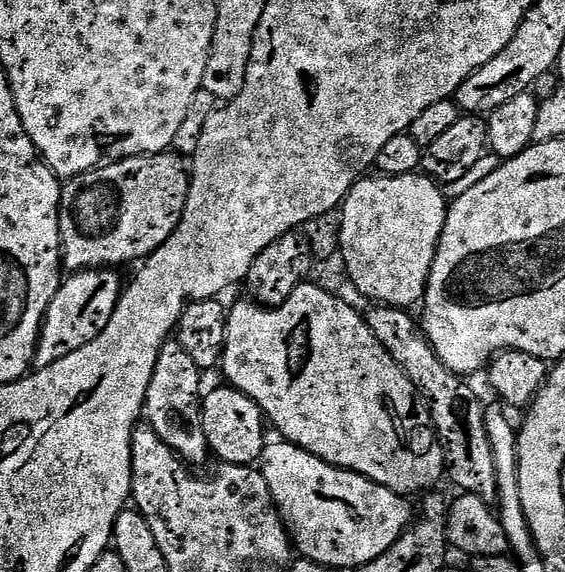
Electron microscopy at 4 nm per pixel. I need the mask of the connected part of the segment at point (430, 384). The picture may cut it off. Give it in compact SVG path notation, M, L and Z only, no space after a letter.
M381 304L370 309L374 310L365 311L364 314L368 328L372 328L376 340L384 344L388 356L392 356L396 364L400 364L408 380L412 380L412 384L430 407L430 421L434 423L434 430L442 443L442 451L446 454L448 478L459 486L459 491L475 494L486 503L493 503L499 497L498 465L486 427L488 410L482 407L477 392L466 383L469 381L463 375L454 374L443 364L419 319L414 319L409 309Z

